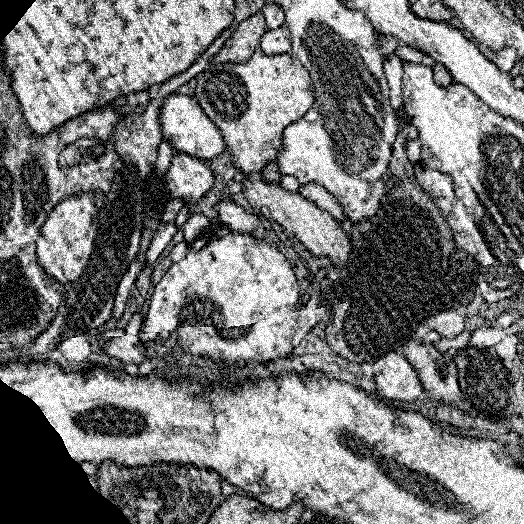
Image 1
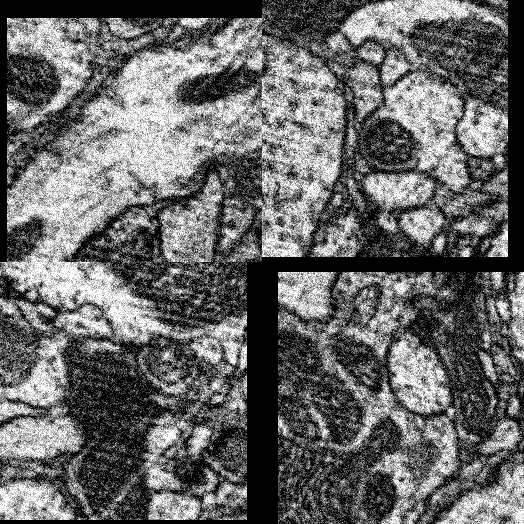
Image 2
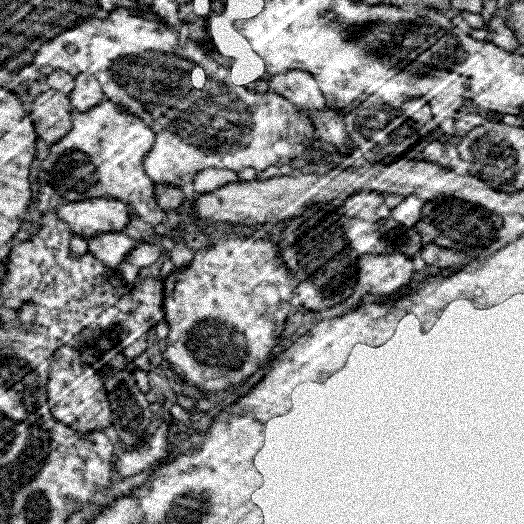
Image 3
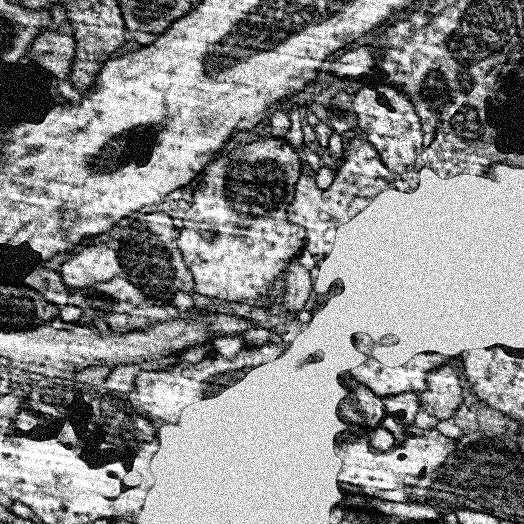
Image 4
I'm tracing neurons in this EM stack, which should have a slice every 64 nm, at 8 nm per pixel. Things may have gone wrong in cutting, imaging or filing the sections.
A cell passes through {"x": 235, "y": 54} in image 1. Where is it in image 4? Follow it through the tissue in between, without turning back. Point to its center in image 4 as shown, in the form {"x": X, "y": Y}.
{"x": 442, "y": 396}

